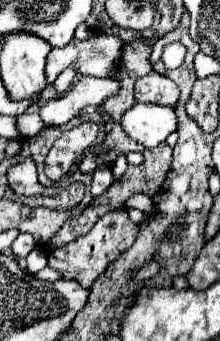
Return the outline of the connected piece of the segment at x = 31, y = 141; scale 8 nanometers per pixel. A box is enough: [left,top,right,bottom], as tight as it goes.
[19,127,59,187]

